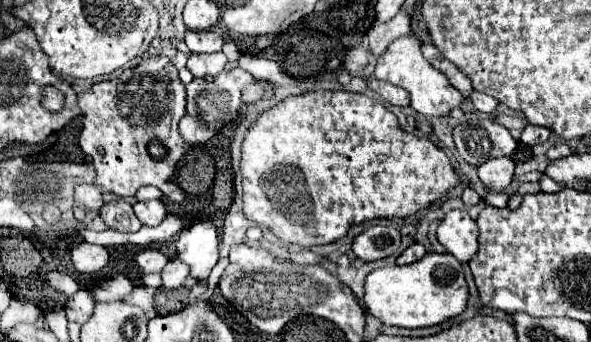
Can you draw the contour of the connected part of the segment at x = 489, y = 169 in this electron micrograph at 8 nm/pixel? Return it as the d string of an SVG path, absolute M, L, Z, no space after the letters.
M505 156L487 160L485 164L479 166L481 182L495 192L503 192L513 182L513 172L515 172L515 162Z

